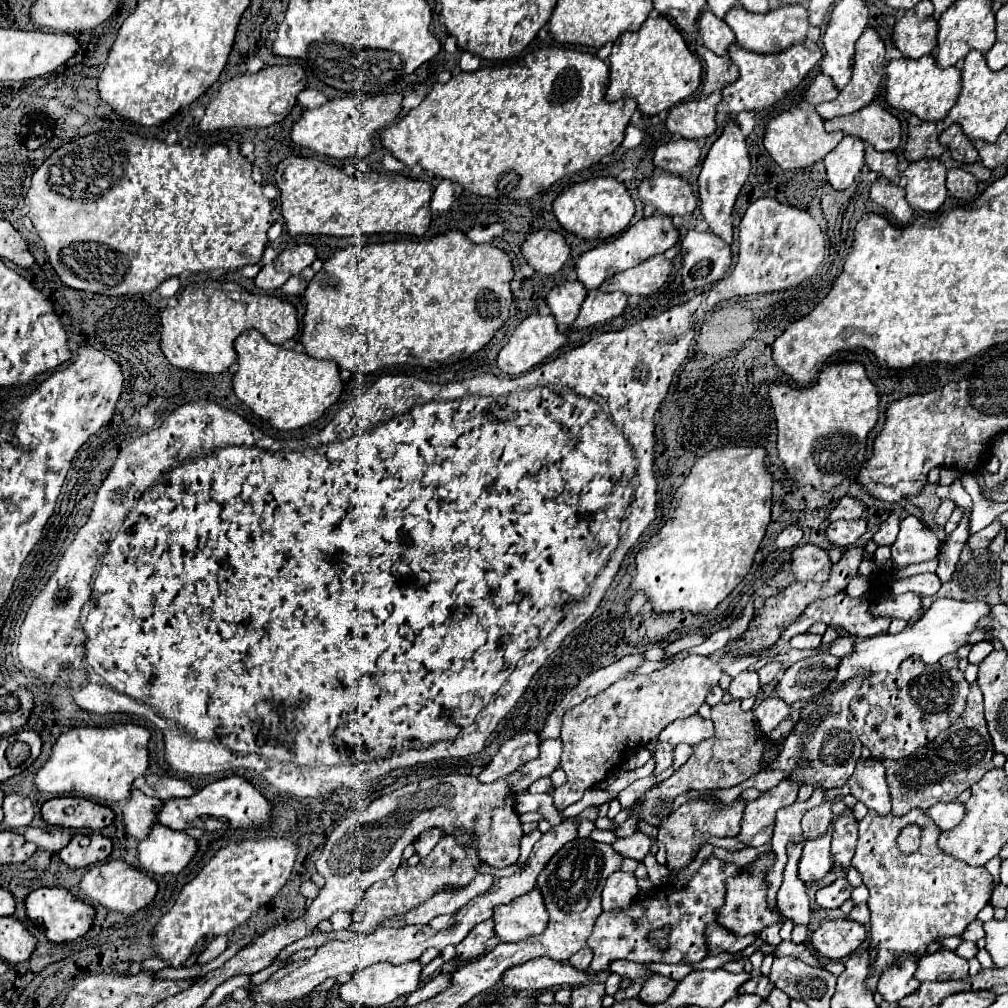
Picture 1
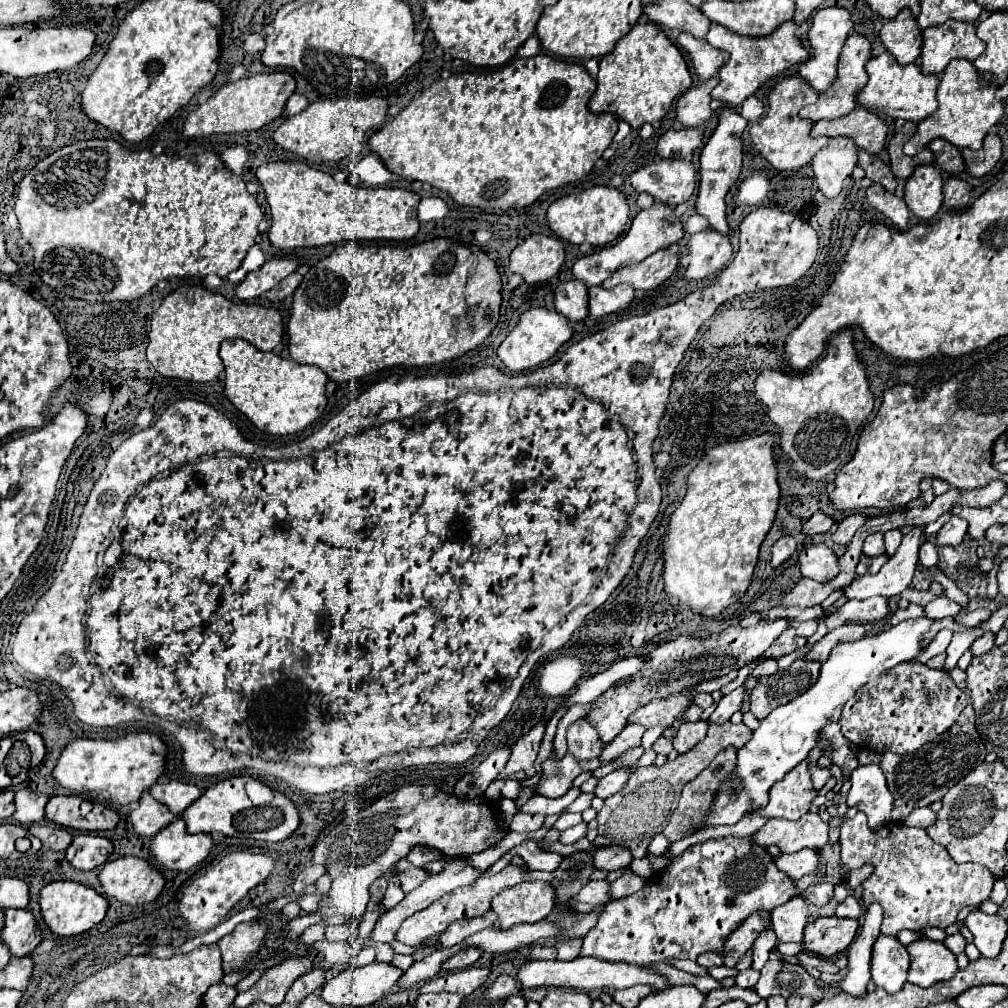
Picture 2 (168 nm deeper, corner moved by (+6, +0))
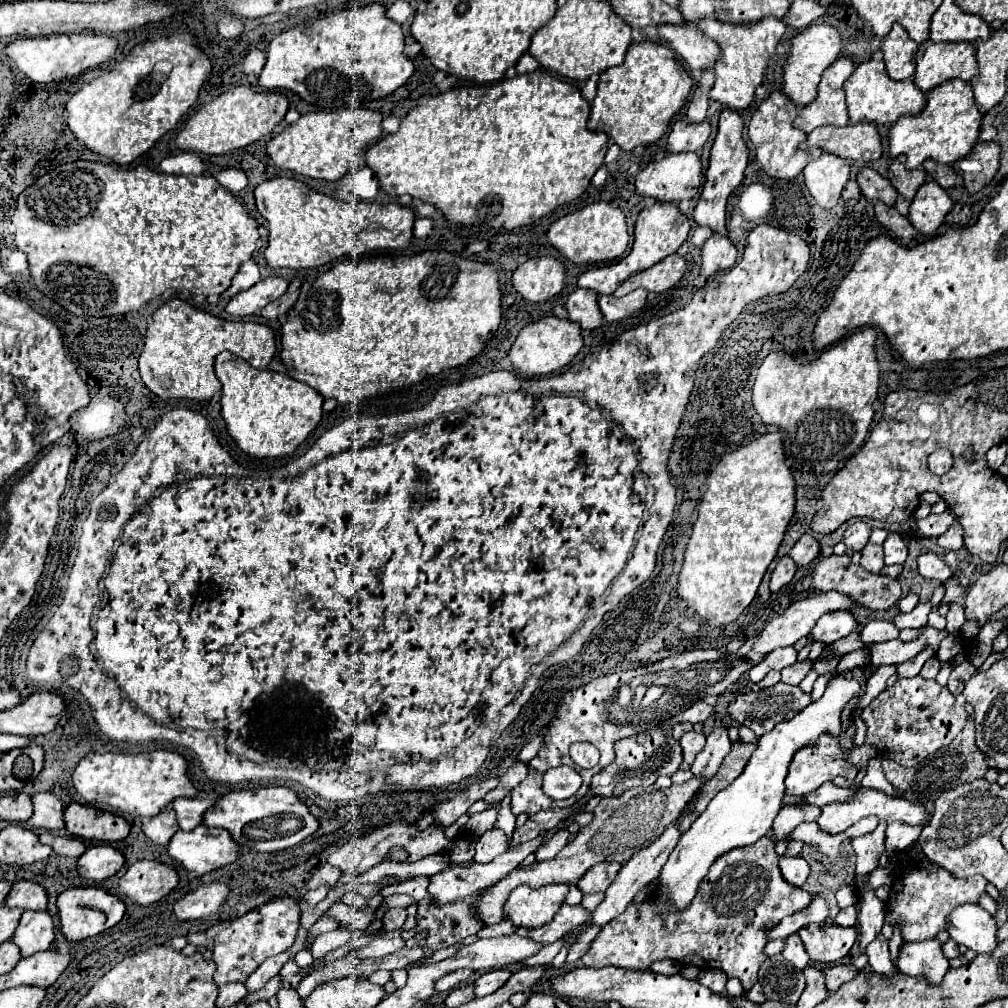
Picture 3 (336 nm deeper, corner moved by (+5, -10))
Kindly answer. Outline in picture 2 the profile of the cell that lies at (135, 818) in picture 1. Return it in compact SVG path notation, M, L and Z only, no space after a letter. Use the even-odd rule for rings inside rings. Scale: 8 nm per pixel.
M145 792L139 800L139 804L131 810L131 822L135 826L135 830L141 834L141 836L155 836L157 832L161 832L161 828L169 826L175 816L171 814L171 810L157 802L149 792Z

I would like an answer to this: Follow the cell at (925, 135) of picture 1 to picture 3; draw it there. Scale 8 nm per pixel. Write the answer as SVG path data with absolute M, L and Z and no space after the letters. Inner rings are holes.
M898 156L890 162L888 166L888 180L892 182L892 186L898 190L898 194L906 200L912 200L918 186L922 182L926 182L926 172L916 168L916 170L908 170L906 166L906 156Z

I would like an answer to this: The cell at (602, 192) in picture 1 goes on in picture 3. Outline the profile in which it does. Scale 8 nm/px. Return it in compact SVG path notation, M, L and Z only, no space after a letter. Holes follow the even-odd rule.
M594 202L588 204L576 212L570 212L556 222L550 224L548 228L548 238L560 254L576 264L582 262L606 262L606 260L616 260L620 258L626 248L628 248L628 228L626 228L626 218L620 208L610 206L608 202Z

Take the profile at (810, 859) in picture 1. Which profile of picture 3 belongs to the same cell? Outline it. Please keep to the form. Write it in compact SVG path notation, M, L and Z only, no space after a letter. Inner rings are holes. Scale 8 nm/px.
M796 856L796 858L782 858L780 860L780 872L784 876L786 882L790 882L792 886L802 886L810 874L810 866L804 858Z

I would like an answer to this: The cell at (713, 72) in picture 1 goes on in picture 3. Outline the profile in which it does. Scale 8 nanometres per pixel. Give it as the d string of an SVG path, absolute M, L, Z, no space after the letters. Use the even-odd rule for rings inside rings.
M686 22L686 26L660 26L658 34L674 48L674 52L688 64L688 68L698 74L706 68L714 68L720 48L716 42L706 38L696 26Z

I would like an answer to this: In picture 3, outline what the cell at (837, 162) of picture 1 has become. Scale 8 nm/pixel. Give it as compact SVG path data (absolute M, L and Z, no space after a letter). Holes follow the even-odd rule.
M822 154L804 168L804 182L822 208L834 208L850 178L852 162L836 154Z

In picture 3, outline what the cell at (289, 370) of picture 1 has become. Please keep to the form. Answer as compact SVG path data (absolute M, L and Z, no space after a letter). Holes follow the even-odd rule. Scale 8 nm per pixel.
M222 352L214 362L214 372L222 382L222 418L236 444L256 458L278 458L292 454L322 418L322 394L312 386L278 374L256 370L232 352Z

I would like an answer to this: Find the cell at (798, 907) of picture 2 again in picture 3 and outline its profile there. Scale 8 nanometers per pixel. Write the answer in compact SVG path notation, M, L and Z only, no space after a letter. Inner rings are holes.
M790 934L790 936L786 938L782 956L784 956L788 962L792 962L796 968L800 968L800 970L802 970L804 966L810 966L810 958L808 958L808 954L806 954L806 950L804 950L798 934Z

